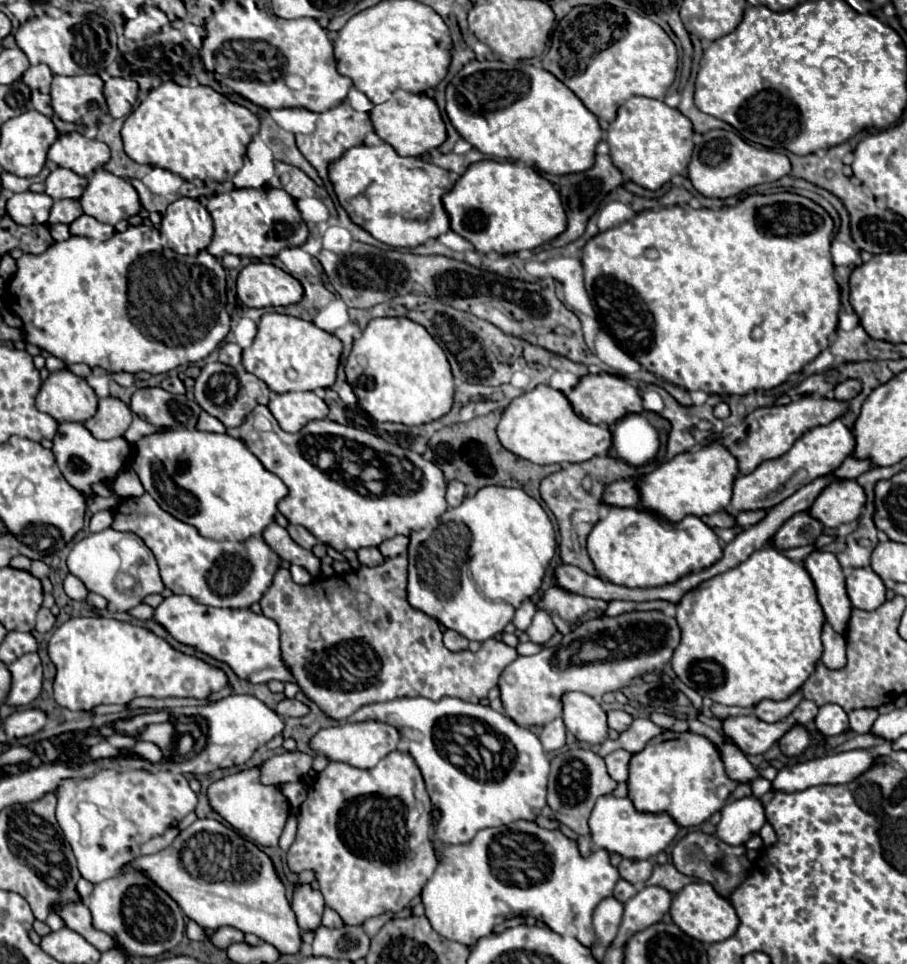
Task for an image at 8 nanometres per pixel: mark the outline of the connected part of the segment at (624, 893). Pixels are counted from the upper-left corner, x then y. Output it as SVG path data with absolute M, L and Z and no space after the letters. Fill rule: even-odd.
M621 879L614 889L614 897L621 903L627 902L631 897L637 893L637 887L633 887L629 881Z

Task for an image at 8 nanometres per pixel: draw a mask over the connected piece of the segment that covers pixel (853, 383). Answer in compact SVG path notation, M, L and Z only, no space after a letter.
M847 379L835 387L835 399L839 401L849 401L861 391L861 383L857 379Z

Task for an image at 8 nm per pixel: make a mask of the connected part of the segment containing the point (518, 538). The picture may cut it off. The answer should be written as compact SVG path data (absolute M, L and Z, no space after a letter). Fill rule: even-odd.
M481 487L473 497L465 497L459 507L447 509L439 517L437 529L431 531L427 539L423 539L423 531L413 531L409 535L407 601L411 607L433 617L447 629L457 631L469 641L483 643L505 629L523 599L537 593L549 561L555 555L555 547L551 519L533 497L521 489Z

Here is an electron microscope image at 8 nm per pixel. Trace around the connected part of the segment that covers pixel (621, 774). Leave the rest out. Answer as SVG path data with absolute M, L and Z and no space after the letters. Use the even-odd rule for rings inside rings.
M613 751L605 757L605 765L607 765L607 771L611 775L611 779L615 781L625 781L627 779L627 763L629 763L629 757L631 753L629 751Z

